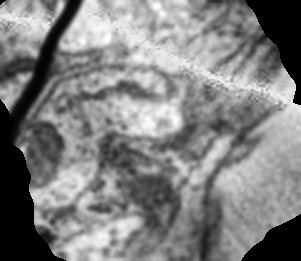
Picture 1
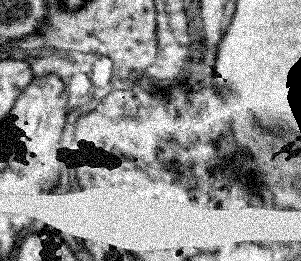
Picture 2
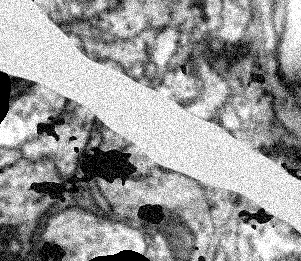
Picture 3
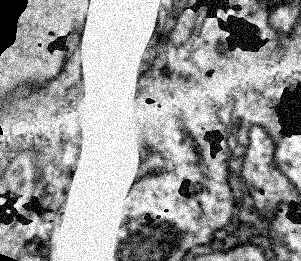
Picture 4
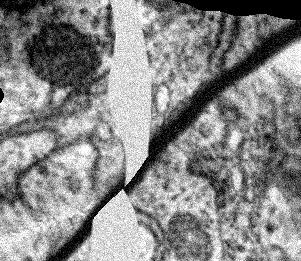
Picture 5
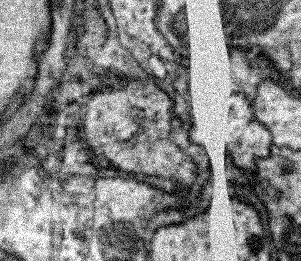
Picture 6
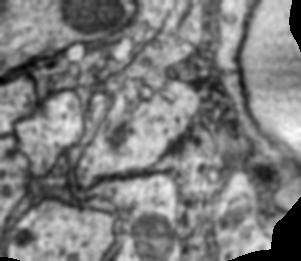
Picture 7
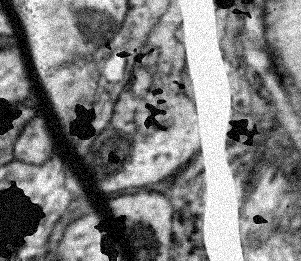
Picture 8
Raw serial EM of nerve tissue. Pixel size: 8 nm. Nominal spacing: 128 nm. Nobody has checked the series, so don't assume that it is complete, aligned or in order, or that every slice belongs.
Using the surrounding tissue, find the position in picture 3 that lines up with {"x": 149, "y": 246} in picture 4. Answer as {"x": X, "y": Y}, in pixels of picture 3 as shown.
{"x": 179, "y": 229}

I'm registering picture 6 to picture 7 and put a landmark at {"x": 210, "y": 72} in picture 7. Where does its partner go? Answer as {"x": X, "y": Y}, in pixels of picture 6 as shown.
{"x": 70, "y": 73}

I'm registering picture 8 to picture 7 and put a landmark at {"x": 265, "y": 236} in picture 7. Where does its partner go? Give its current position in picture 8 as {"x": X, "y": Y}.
{"x": 288, "y": 258}

